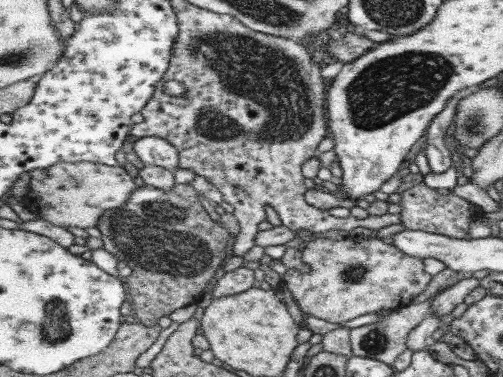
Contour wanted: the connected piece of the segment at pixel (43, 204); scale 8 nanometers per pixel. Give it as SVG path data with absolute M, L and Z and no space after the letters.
M59 161L47 169L33 169L30 173L29 188L23 197L23 205L32 210L39 220L45 220L55 226L63 228L93 228L97 226L99 218L107 210L115 210L125 206L137 184L133 178L127 176L123 168L95 164L89 161L65 162Z

